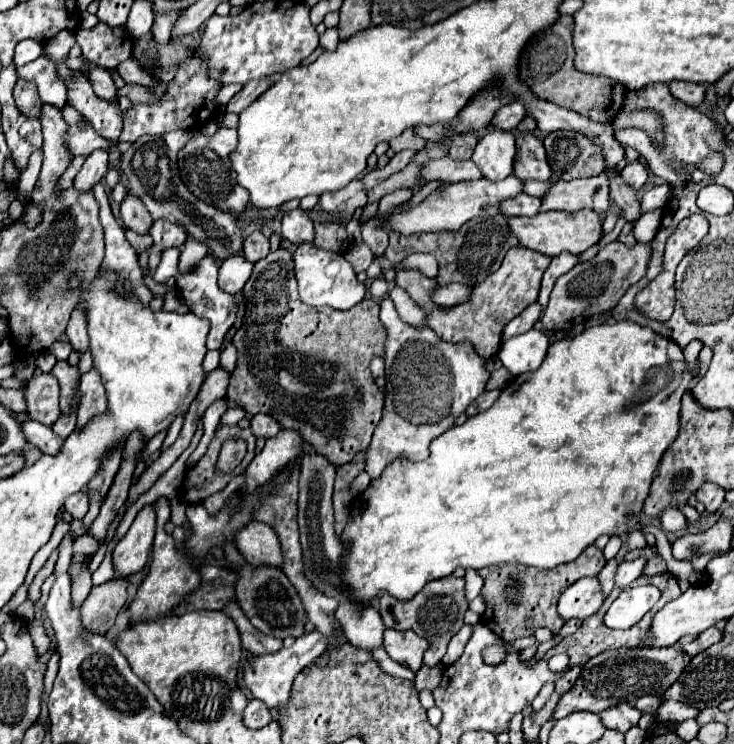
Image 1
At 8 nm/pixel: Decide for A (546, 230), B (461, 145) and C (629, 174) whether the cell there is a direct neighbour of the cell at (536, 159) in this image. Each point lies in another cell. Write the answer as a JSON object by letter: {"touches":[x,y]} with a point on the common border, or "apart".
{"A":"apart","B":"apart","C":"apart"}

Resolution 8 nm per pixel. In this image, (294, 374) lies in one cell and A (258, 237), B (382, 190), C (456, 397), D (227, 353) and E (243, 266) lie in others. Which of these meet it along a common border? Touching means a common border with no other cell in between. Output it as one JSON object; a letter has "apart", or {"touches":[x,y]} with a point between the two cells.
{"A":{"touches":[263,257]},"B":"apart","C":{"touches":[384,327]},"D":{"touches":[236,356]},"E":{"touches":[248,278]}}

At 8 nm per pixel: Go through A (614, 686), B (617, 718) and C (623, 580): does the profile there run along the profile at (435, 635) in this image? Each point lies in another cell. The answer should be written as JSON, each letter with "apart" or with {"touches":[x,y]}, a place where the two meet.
{"A":"apart","B":"apart","C":"apart"}

